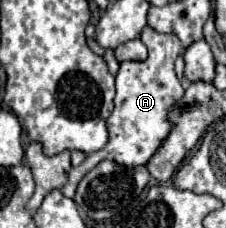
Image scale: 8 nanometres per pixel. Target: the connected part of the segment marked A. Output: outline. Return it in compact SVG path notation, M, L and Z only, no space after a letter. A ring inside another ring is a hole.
M148 26L142 30L140 40L148 48L148 58L142 60L142 62L122 62L120 64L120 70L116 74L114 110L108 118L110 140L102 150L98 150L94 154L88 154L82 164L78 164L70 170L68 182L62 188L62 194L68 196L68 198L74 198L78 182L98 162L114 160L114 162L124 164L124 166L146 164L170 132L170 122L166 118L168 110L184 94L184 88L182 88L182 84L180 84L180 80L176 78L176 72L174 72L174 60L184 52L184 46L180 44L180 40L176 36L160 34L160 32L156 32Z

